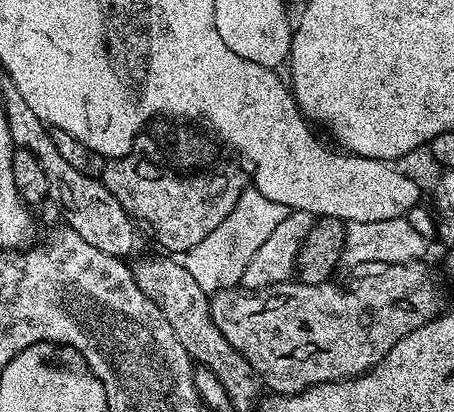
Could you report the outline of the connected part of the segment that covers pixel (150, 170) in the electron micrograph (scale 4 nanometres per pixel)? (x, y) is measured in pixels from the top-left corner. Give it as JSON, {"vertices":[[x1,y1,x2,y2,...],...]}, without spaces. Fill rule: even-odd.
{"vertices":[[141,134,136,137,132,151,105,163,102,179,110,194,122,202,133,220,141,225,148,224,165,253,183,254,198,246,198,242,202,242,210,230,218,230,244,193,245,169,243,172,236,164,224,164,217,172,212,171,181,174,173,170,162,162,155,139,151,135]]}

